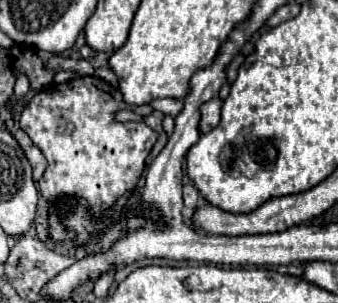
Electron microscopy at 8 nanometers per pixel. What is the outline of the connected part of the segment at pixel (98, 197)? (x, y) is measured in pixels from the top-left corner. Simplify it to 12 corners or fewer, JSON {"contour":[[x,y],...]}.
{"contour":[[97,76],[51,84],[19,124],[41,196],[99,218],[137,186],[157,132],[115,122]]}

